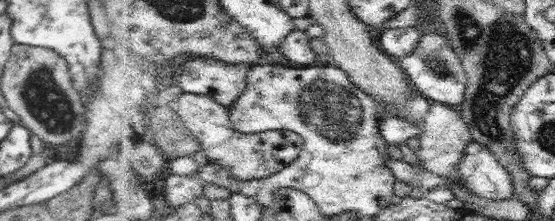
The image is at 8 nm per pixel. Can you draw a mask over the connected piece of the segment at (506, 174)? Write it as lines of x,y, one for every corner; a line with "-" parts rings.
475,140
467,148
457,169
458,179
485,199
516,196
512,173
493,150

